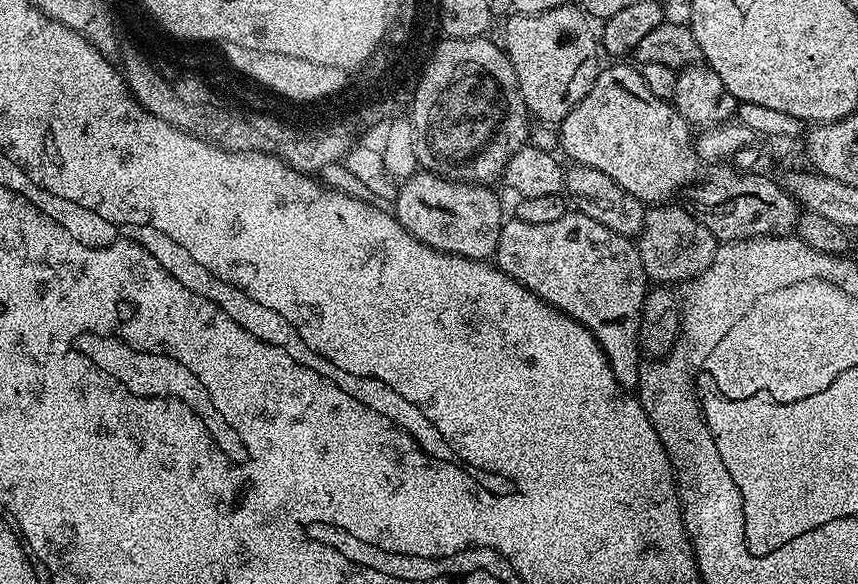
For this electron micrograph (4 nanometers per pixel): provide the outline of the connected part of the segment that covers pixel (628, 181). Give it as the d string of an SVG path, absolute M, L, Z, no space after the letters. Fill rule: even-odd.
M612 62L612 65L601 67L599 74L596 76L594 86L590 86L590 94L586 94L586 98L582 98L582 102L578 102L578 106L574 106L574 110L570 110L570 114L566 114L566 118L558 126L558 148L564 151L566 155L572 159L573 165L581 168L593 168L594 170L602 170L602 174L614 178L614 182L618 182L618 186L622 186L624 192L630 193L634 198L644 201L645 205L655 206L663 204L673 199L675 192L683 193L697 179L696 171L702 167L702 161L696 154L694 147L694 132L688 121L682 119L678 114L676 105L658 98L646 86L646 81L642 79L639 67L633 66L628 62Z

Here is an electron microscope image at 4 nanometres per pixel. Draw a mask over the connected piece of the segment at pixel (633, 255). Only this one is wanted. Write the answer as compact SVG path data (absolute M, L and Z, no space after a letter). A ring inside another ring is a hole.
M579 210L565 211L564 216L554 222L537 224L508 218L500 227L494 264L510 278L517 280L522 287L542 298L550 307L586 326L586 330L594 334L598 346L602 346L610 362L610 370L621 388L632 390L639 385L642 367L640 315L644 297L650 291L650 281L642 266L640 249L629 237L614 234L610 226L594 222L594 218L582 214Z

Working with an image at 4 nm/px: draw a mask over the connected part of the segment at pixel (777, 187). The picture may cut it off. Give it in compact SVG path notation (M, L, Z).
M732 166L720 168L705 184L696 182L687 189L687 207L693 216L710 230L710 234L716 236L717 241L731 242L733 240L753 240L759 236L783 236L795 229L798 219L798 203L787 190L783 183L771 180L768 176L756 176L755 171L737 171Z

